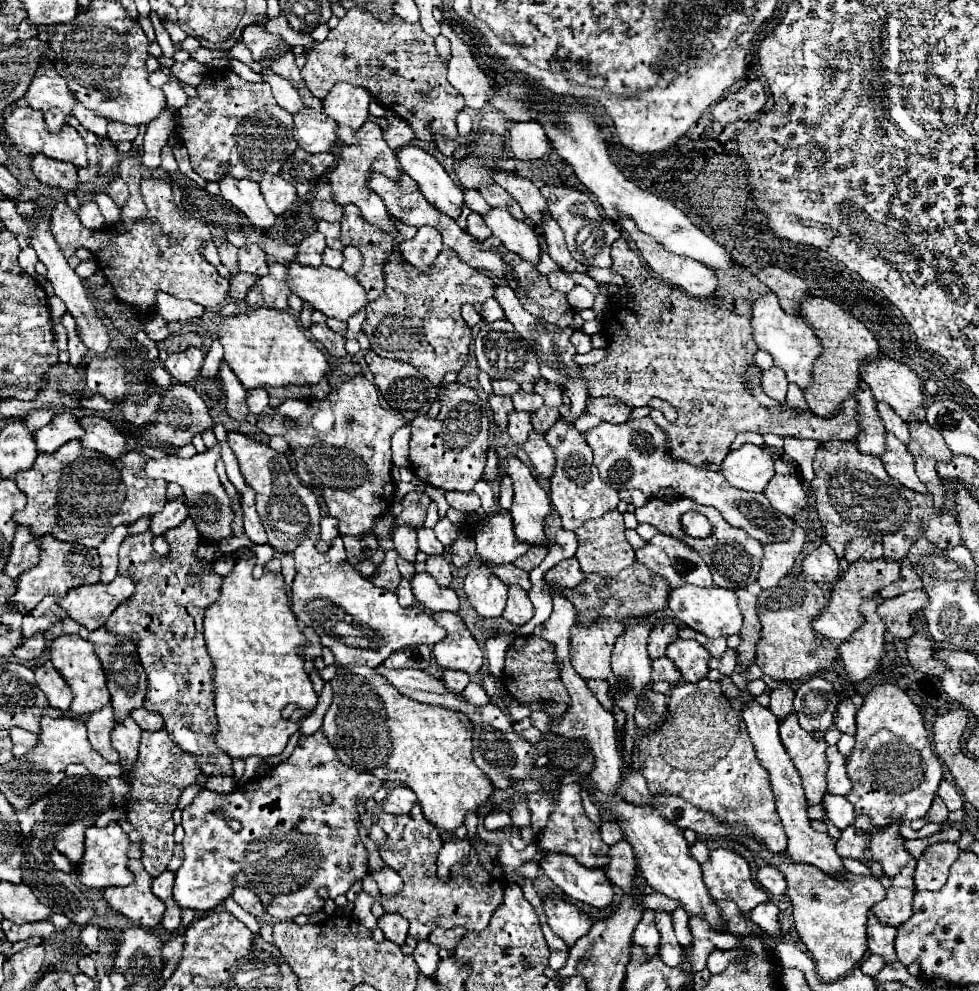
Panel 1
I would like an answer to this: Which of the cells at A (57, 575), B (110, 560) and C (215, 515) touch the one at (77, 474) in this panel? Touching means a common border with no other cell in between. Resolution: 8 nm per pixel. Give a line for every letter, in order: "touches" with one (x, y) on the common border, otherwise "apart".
A: touches (67, 542)
B: touches (110, 533)
C: touches (155, 478)

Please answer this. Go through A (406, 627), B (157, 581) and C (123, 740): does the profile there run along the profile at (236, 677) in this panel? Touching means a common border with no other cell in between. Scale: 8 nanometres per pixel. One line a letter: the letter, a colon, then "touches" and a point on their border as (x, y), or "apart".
A: touches (296, 617)
B: touches (211, 673)
C: apart

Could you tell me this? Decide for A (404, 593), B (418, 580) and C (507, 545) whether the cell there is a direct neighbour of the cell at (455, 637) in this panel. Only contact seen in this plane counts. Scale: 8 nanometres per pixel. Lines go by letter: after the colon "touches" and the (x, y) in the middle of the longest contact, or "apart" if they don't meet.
A: apart
B: touches (445, 611)
C: apart

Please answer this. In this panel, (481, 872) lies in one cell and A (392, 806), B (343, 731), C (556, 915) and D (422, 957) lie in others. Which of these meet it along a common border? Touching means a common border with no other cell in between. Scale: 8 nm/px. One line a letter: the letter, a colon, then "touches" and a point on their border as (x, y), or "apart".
A: touches (399, 814)
B: touches (428, 818)
C: apart
D: touches (420, 940)

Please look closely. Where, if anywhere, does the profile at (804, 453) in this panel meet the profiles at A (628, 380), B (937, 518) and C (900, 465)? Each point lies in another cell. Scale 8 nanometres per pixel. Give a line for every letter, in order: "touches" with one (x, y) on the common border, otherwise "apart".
A: touches (802, 438)
B: touches (812, 463)
C: apart

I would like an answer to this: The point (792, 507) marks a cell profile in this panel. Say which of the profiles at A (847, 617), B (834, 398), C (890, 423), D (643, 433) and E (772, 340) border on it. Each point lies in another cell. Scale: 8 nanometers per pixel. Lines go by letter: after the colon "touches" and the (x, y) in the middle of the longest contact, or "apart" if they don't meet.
A: apart
B: apart
C: apart
D: touches (774, 508)
E: apart

